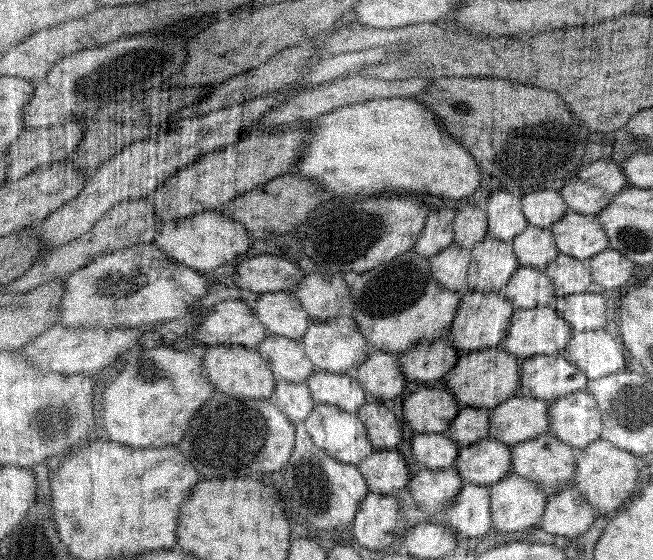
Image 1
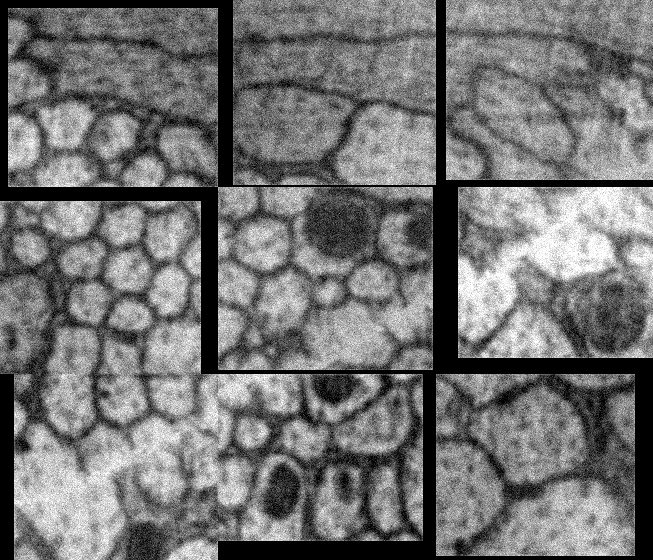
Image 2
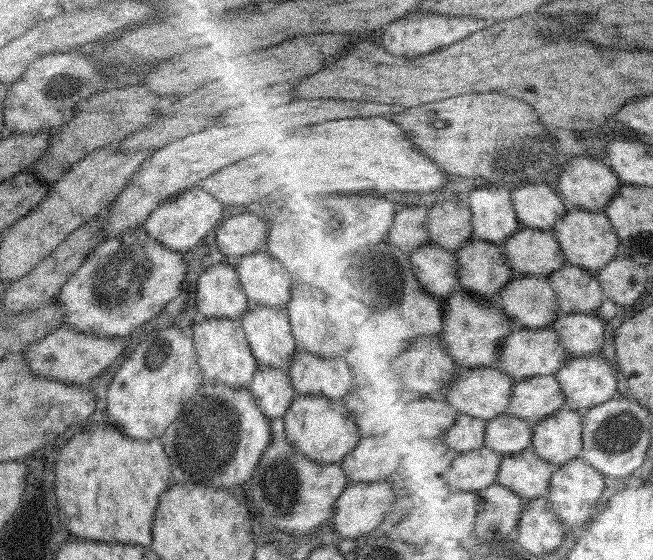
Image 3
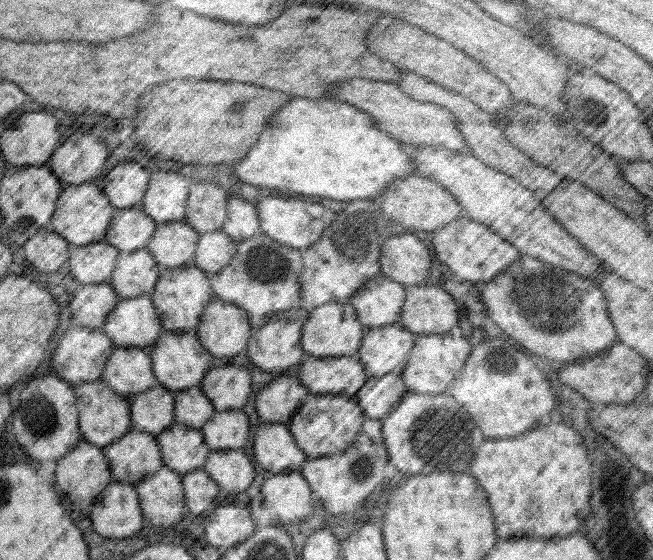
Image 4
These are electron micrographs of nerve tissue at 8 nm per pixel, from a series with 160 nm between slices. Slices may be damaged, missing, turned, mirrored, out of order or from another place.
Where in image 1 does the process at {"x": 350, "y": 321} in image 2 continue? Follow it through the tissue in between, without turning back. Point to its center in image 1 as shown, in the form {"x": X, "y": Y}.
{"x": 335, "y": 346}

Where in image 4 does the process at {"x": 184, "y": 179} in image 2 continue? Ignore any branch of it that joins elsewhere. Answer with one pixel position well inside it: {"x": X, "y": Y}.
{"x": 166, "y": 201}

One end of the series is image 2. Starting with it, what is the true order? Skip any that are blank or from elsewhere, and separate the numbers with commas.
2, 4, 3, 1

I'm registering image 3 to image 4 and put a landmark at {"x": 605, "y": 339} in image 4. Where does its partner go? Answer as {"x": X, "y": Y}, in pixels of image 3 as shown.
{"x": 53, "y": 331}

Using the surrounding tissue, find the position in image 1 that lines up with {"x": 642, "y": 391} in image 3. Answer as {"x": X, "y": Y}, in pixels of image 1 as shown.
{"x": 645, "y": 360}

